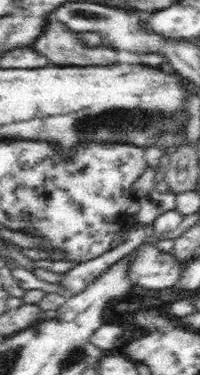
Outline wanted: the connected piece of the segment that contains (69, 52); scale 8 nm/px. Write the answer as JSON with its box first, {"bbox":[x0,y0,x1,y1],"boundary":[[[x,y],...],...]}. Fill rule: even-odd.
{"bbox":[32,23,118,67],"boundary":[[[46,23],[46,33],[32,43],[32,48],[60,67],[88,67],[88,65],[110,65],[118,61],[114,49],[102,46],[86,47],[76,33],[66,33],[58,23]]]}

